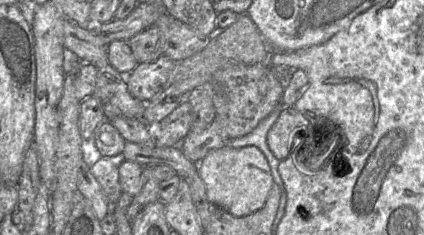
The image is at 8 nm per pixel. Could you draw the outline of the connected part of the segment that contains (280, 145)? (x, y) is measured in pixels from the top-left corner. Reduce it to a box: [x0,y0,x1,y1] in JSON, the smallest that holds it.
[267,107,310,161]

